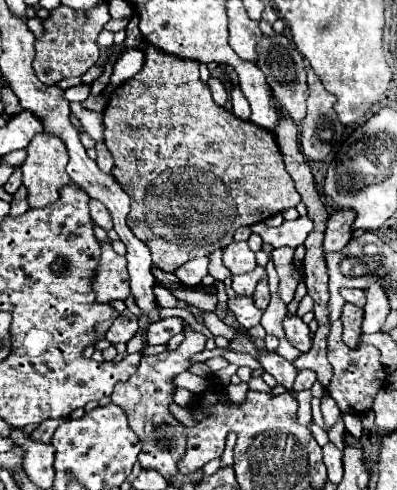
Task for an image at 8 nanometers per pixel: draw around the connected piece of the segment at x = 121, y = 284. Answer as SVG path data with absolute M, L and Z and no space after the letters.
M101 243L101 263L93 281L93 291L99 303L111 303L115 299L125 301L129 295L127 261L117 255L109 243Z

